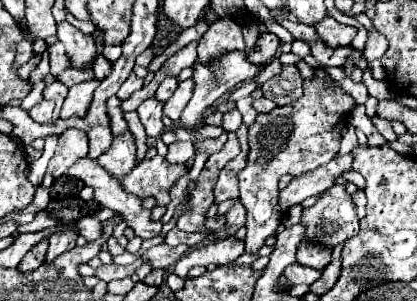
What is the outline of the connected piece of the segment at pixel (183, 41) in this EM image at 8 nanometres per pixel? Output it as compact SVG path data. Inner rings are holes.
M201 19L197 24L191 28L183 31L178 38L174 40L168 47L166 47L163 52L158 55L148 66L147 70L152 72L157 72L163 63L170 58L175 52L186 46L192 41L198 41L201 36L207 31L206 22Z

